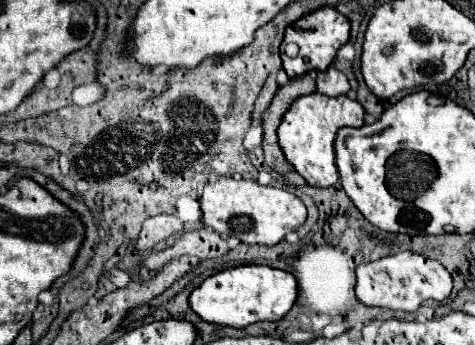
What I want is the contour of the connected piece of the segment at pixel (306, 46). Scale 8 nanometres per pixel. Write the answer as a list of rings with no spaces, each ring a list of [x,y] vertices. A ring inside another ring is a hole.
[[[322,6],[314,12],[308,12],[304,14],[300,20],[296,20],[294,24],[290,24],[286,28],[286,34],[284,34],[284,42],[280,46],[280,56],[282,56],[282,62],[284,62],[284,70],[288,74],[288,78],[292,76],[300,76],[302,72],[310,72],[310,70],[326,70],[332,62],[334,62],[334,56],[338,52],[338,48],[342,44],[346,44],[350,38],[350,22],[346,16],[342,16],[336,8],[332,6]],[[288,42],[294,42],[298,44],[298,54],[294,58],[286,56],[284,54],[284,46]]]

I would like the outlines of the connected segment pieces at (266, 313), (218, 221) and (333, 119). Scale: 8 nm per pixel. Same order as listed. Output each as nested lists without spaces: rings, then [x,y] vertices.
[[[236,266],[208,276],[188,296],[188,306],[210,324],[246,328],[260,320],[278,322],[296,302],[298,284],[290,272],[270,266]]]
[[[220,176],[214,182],[208,182],[198,198],[202,208],[202,222],[216,230],[222,236],[236,236],[244,244],[260,244],[260,246],[274,246],[292,230],[306,220],[306,206],[304,202],[286,192],[272,186],[260,186],[254,180],[234,180]]]
[[[312,92],[310,96],[296,98],[290,110],[282,116],[278,126],[278,140],[284,156],[296,168],[296,172],[310,186],[334,186],[338,182],[338,168],[334,162],[334,136],[342,126],[360,128],[364,124],[364,108],[360,102],[350,100],[348,96],[328,98],[320,92]]]

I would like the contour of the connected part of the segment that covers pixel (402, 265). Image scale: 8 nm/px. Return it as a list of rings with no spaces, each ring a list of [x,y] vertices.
[[[402,252],[380,258],[370,264],[360,264],[356,268],[356,278],[358,278],[356,296],[362,304],[390,308],[390,310],[414,312],[426,298],[442,302],[452,292],[450,272],[438,260],[428,260],[416,252]]]

